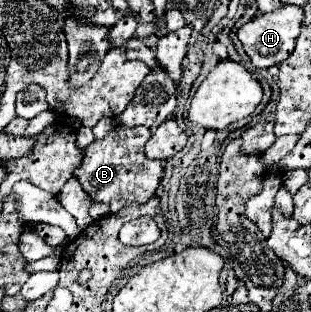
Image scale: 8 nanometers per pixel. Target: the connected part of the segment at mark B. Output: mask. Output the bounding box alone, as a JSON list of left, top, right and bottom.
[73,125,163,213]

